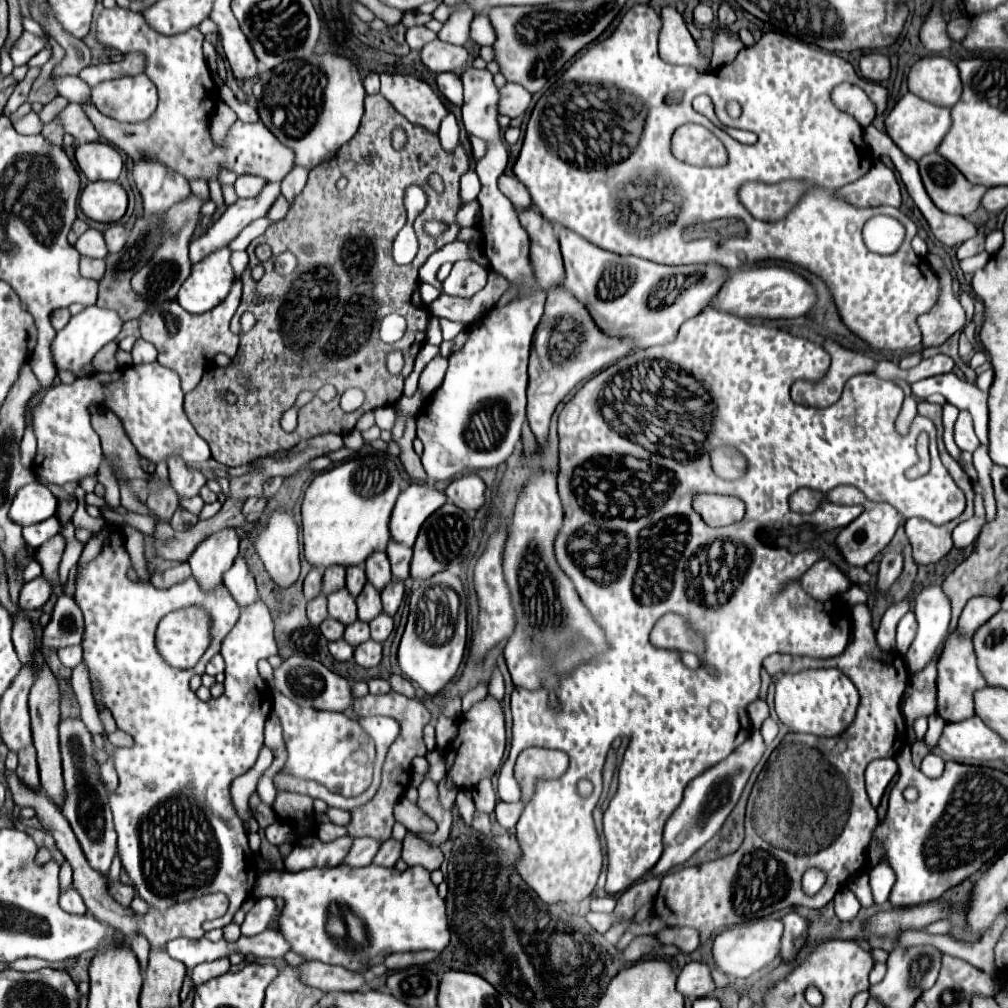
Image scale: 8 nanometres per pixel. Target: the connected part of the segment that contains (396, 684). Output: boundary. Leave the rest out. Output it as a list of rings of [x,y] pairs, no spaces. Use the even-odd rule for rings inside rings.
[[[391,675],[391,687],[393,687],[393,691],[397,691],[397,693],[401,693],[401,695],[405,695],[405,697],[415,697],[415,687],[405,679],[405,677],[401,677],[401,675]]]

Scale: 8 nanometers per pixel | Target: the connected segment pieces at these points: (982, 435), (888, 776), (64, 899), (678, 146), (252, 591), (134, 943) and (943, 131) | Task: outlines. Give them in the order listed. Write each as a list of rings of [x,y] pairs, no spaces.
[[[945,373],[911,383],[911,393],[917,399],[927,399],[933,393],[941,393],[957,409],[967,409],[977,427],[977,437],[981,445],[987,445],[987,393],[977,389],[973,383],[961,381],[953,373]]]
[[[877,759],[869,763],[865,771],[865,783],[867,783],[867,795],[873,807],[881,803],[881,797],[885,793],[885,787],[897,773],[897,763],[895,759]]]
[[[71,887],[71,889],[67,889],[67,891],[61,893],[59,905],[61,905],[63,911],[73,913],[73,915],[83,915],[83,913],[87,911],[87,907],[85,907],[85,903],[83,903],[83,899],[81,899],[81,895],[77,893],[75,887]]]
[[[687,123],[673,135],[673,155],[691,165],[725,165],[725,145],[705,127]]]
[[[237,557],[233,567],[225,573],[223,585],[229,589],[231,597],[237,601],[239,607],[249,607],[257,601],[257,587],[251,571],[243,557]]]
[[[135,935],[130,941],[130,945],[139,961],[139,965],[141,965],[141,969],[145,971],[148,965],[148,955],[150,949],[147,939],[142,935]]]
[[[905,93],[885,119],[885,131],[889,133],[893,143],[913,161],[919,161],[923,155],[933,153],[939,147],[939,143],[943,141],[943,137],[947,135],[949,127],[951,127],[951,111],[949,109],[927,103],[913,93]]]

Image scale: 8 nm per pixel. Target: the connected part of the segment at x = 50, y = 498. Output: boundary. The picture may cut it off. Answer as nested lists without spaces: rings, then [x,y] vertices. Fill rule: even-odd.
[[[35,481],[17,491],[9,511],[9,519],[13,519],[21,527],[27,527],[53,517],[55,511],[57,511],[55,495],[45,485]]]

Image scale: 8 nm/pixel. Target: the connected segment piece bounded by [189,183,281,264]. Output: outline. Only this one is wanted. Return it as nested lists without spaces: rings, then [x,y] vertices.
[[[269,183],[261,195],[253,199],[237,199],[225,209],[225,213],[197,239],[189,245],[189,259],[192,264],[199,263],[207,255],[227,247],[251,221],[265,217],[277,195],[281,193],[279,183]]]

